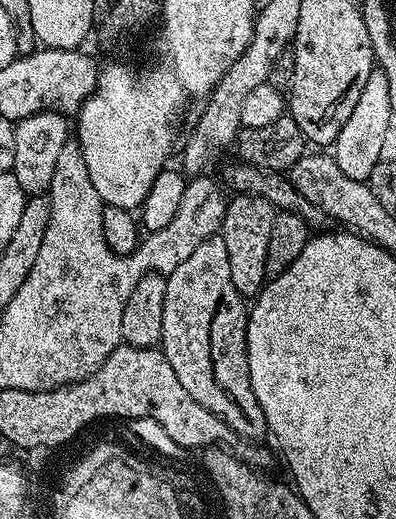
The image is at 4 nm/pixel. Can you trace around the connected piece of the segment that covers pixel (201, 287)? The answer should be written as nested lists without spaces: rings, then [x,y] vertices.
[[[210,234],[209,239],[197,246],[187,261],[183,261],[183,265],[173,267],[170,272],[165,281],[167,293],[163,297],[163,333],[159,347],[165,352],[167,361],[171,361],[171,369],[175,369],[179,385],[183,385],[183,389],[187,389],[187,393],[203,405],[203,409],[215,413],[215,417],[222,419],[242,439],[254,441],[261,434],[264,436],[267,428],[263,409],[255,397],[255,389],[251,389],[247,365],[247,303],[235,285],[231,285],[227,245],[223,245],[220,234]]]

